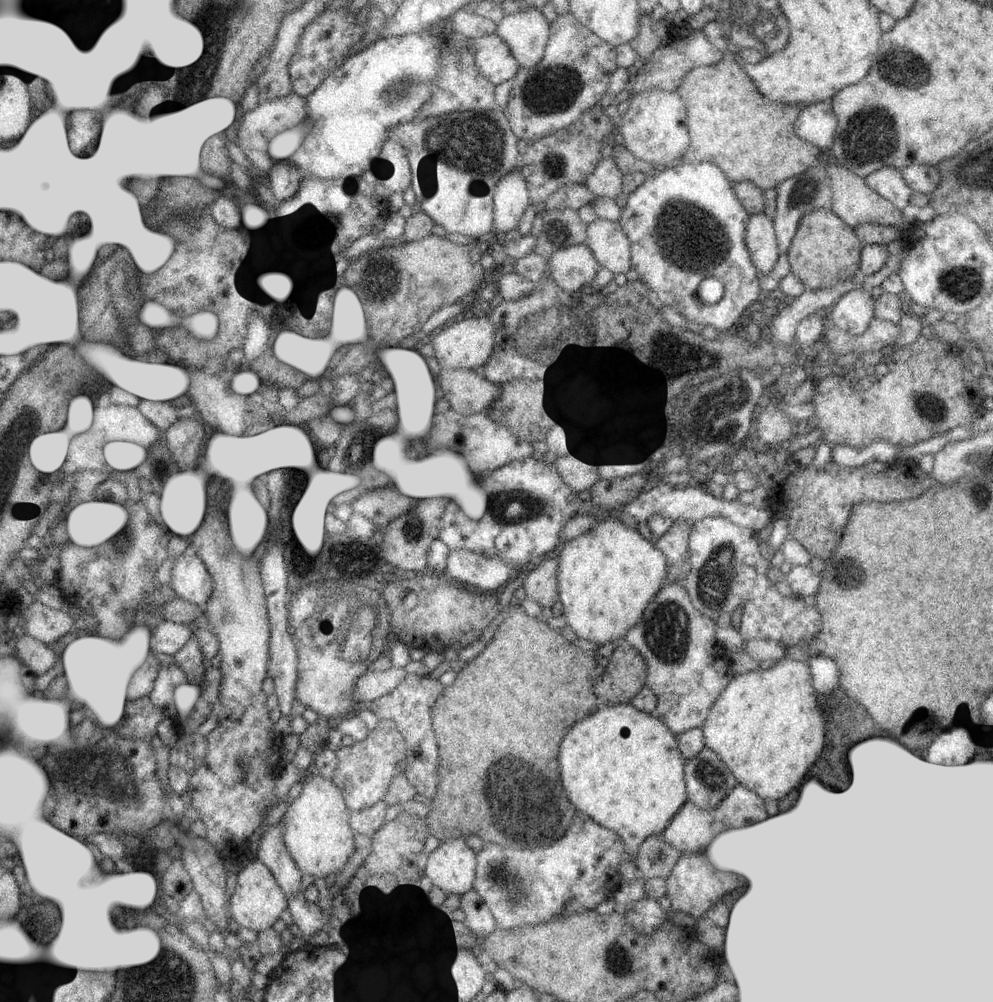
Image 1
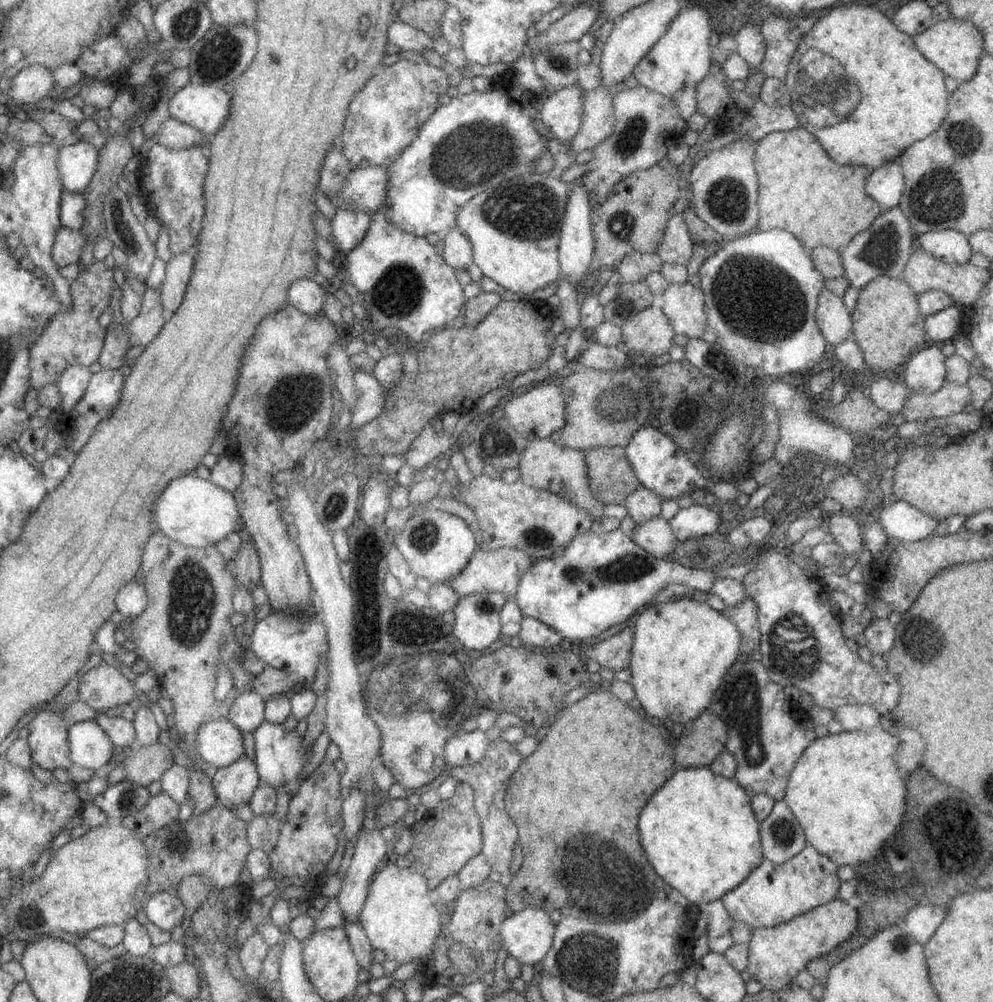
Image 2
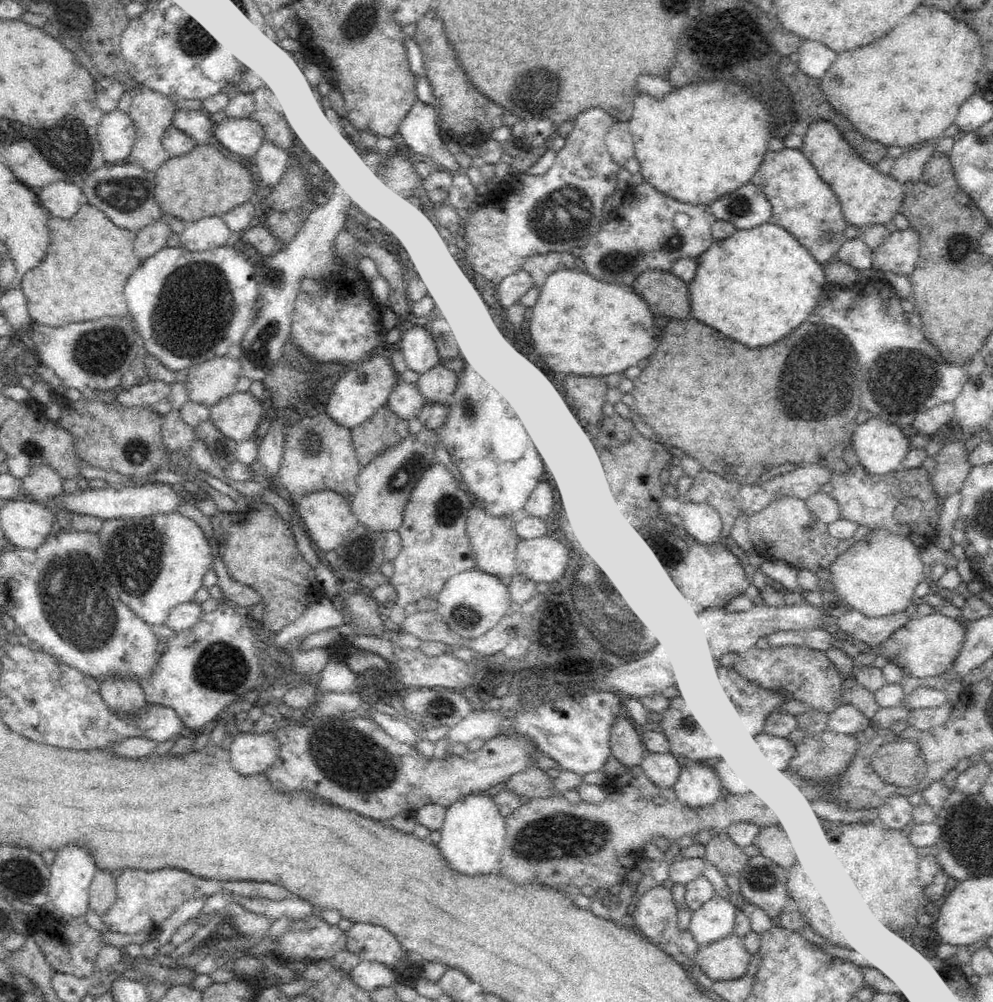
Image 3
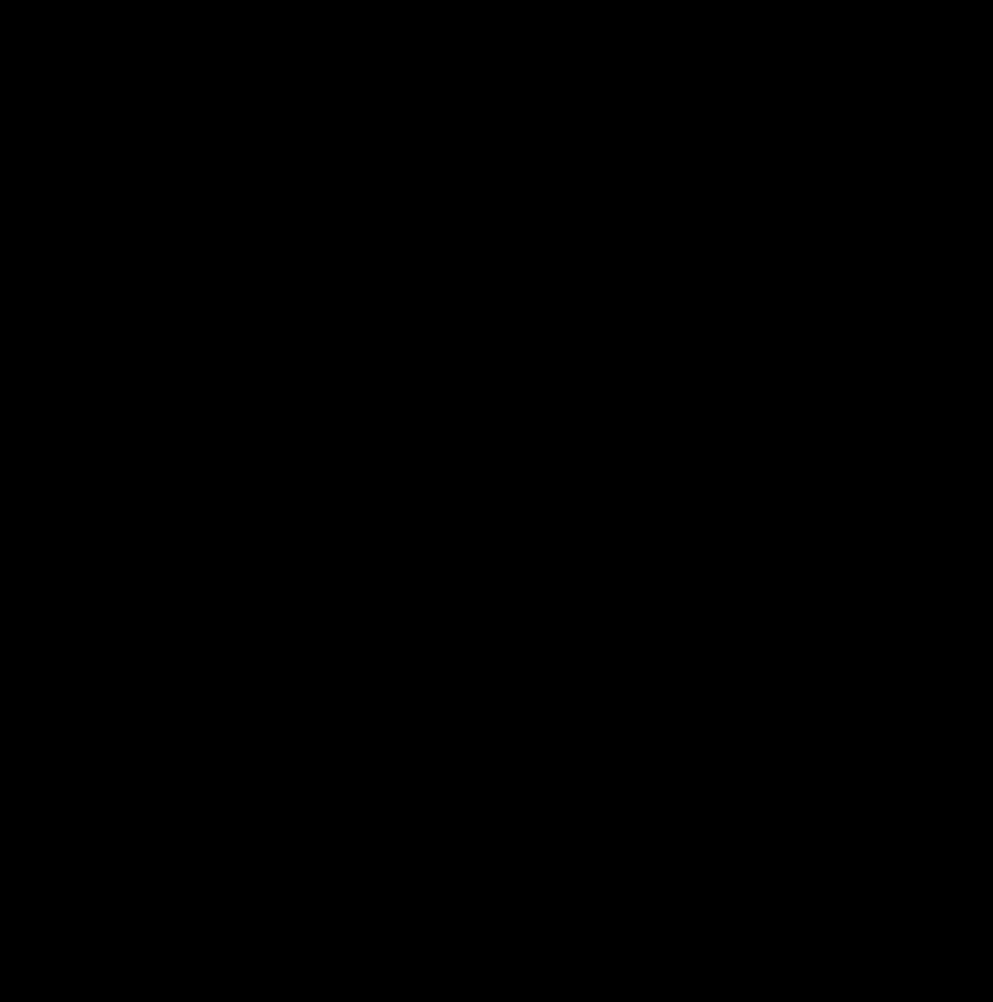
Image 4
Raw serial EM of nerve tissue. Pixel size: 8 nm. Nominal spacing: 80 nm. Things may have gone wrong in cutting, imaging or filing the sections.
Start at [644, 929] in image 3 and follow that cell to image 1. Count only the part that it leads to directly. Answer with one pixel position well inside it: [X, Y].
[44, 624]

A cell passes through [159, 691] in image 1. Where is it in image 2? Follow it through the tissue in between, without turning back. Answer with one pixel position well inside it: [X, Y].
[234, 785]

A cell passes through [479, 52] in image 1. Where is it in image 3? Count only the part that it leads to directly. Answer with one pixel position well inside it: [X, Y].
[27, 524]

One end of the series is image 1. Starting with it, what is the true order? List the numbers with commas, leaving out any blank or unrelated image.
1, 2, 3

